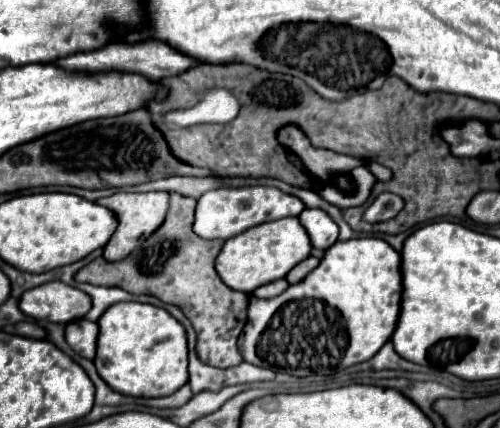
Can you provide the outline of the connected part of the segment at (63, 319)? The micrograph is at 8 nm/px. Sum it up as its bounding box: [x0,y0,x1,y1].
[18,281,92,323]

